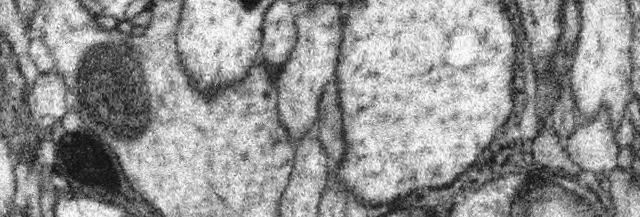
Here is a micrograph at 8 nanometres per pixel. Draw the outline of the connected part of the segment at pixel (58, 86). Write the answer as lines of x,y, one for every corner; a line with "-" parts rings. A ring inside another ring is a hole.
42,73
36,79
31,92
36,114
52,116
59,120
67,114
65,93
68,87
55,73

